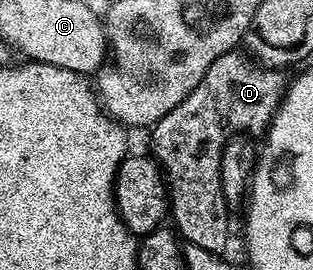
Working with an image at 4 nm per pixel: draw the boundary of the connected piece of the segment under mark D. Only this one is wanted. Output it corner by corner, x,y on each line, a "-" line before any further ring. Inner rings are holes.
240,49
229,50
203,72
196,88
152,127
151,154
167,179
172,225
185,242
199,244
212,254
226,253
231,209
221,197
221,150
234,135
256,136
268,131
287,89
287,78
281,74
280,69
266,68

